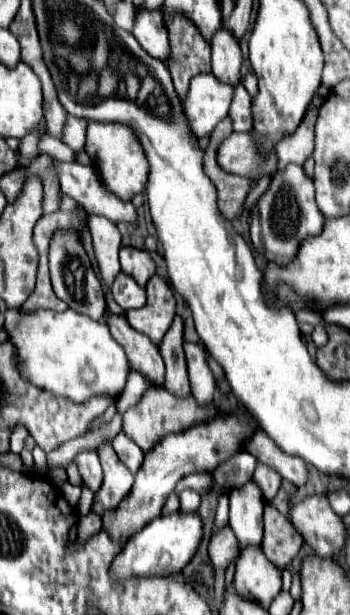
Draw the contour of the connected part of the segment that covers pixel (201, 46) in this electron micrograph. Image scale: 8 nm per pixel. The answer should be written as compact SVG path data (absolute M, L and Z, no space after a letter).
M173 19L173 23L167 23L167 29L171 43L167 67L175 91L181 97L189 89L191 77L211 71L211 47L197 35L197 31L193 31L191 23L185 23L185 19Z

